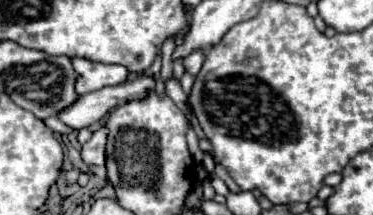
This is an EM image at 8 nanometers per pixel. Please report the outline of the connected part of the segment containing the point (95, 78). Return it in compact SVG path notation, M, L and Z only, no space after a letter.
M74 58L74 68L80 74L80 80L76 84L76 92L86 94L100 90L104 86L116 86L122 84L130 72L122 68L122 64L98 64L86 58Z

